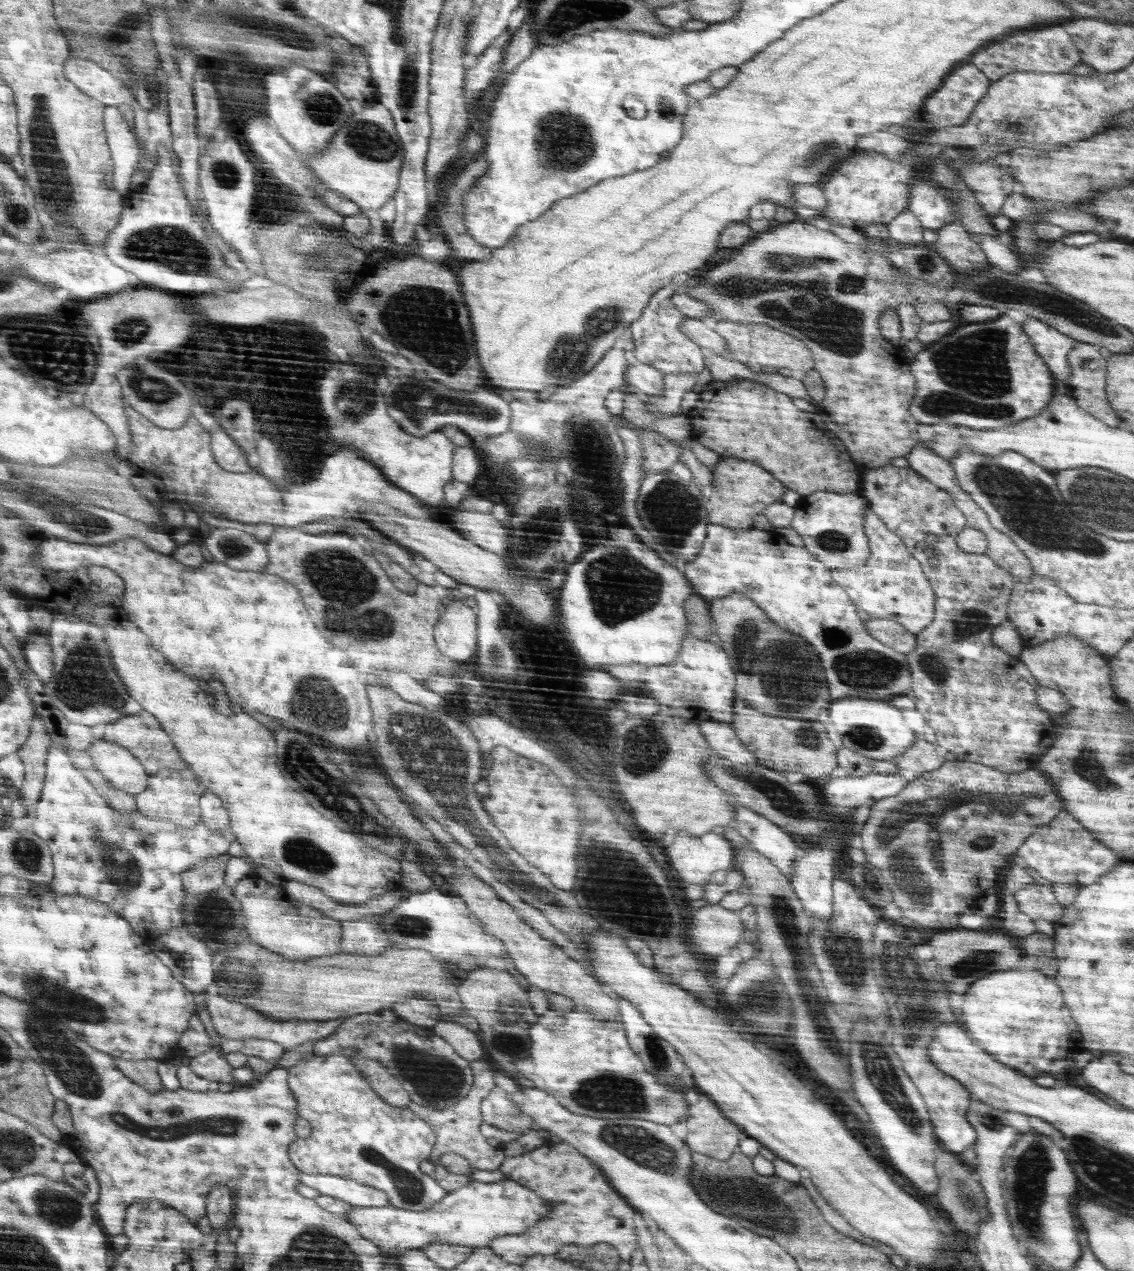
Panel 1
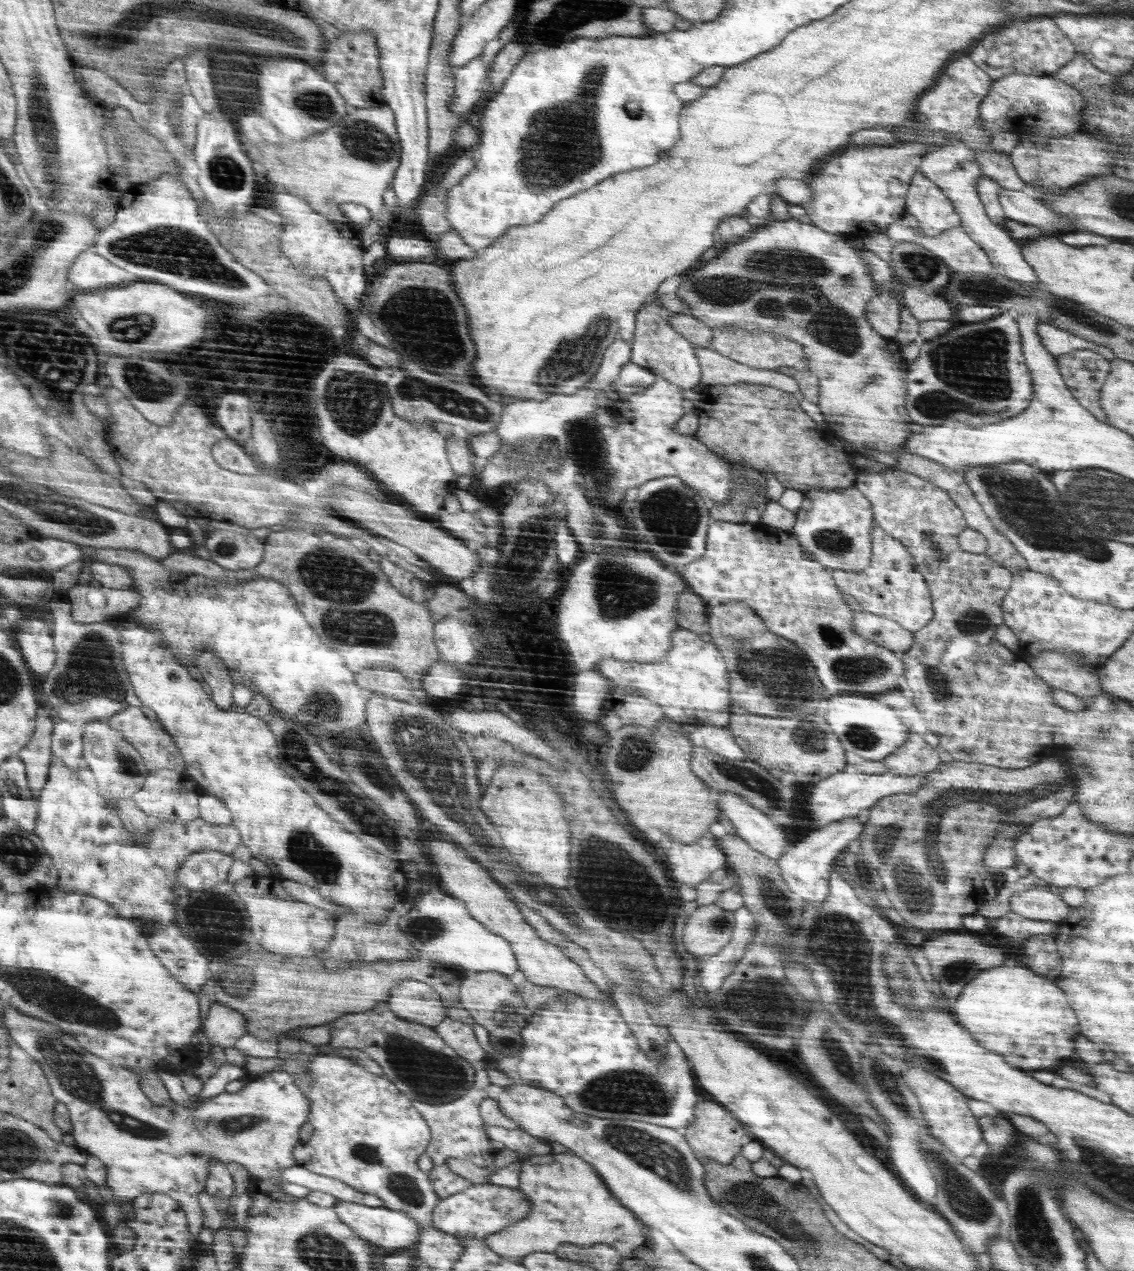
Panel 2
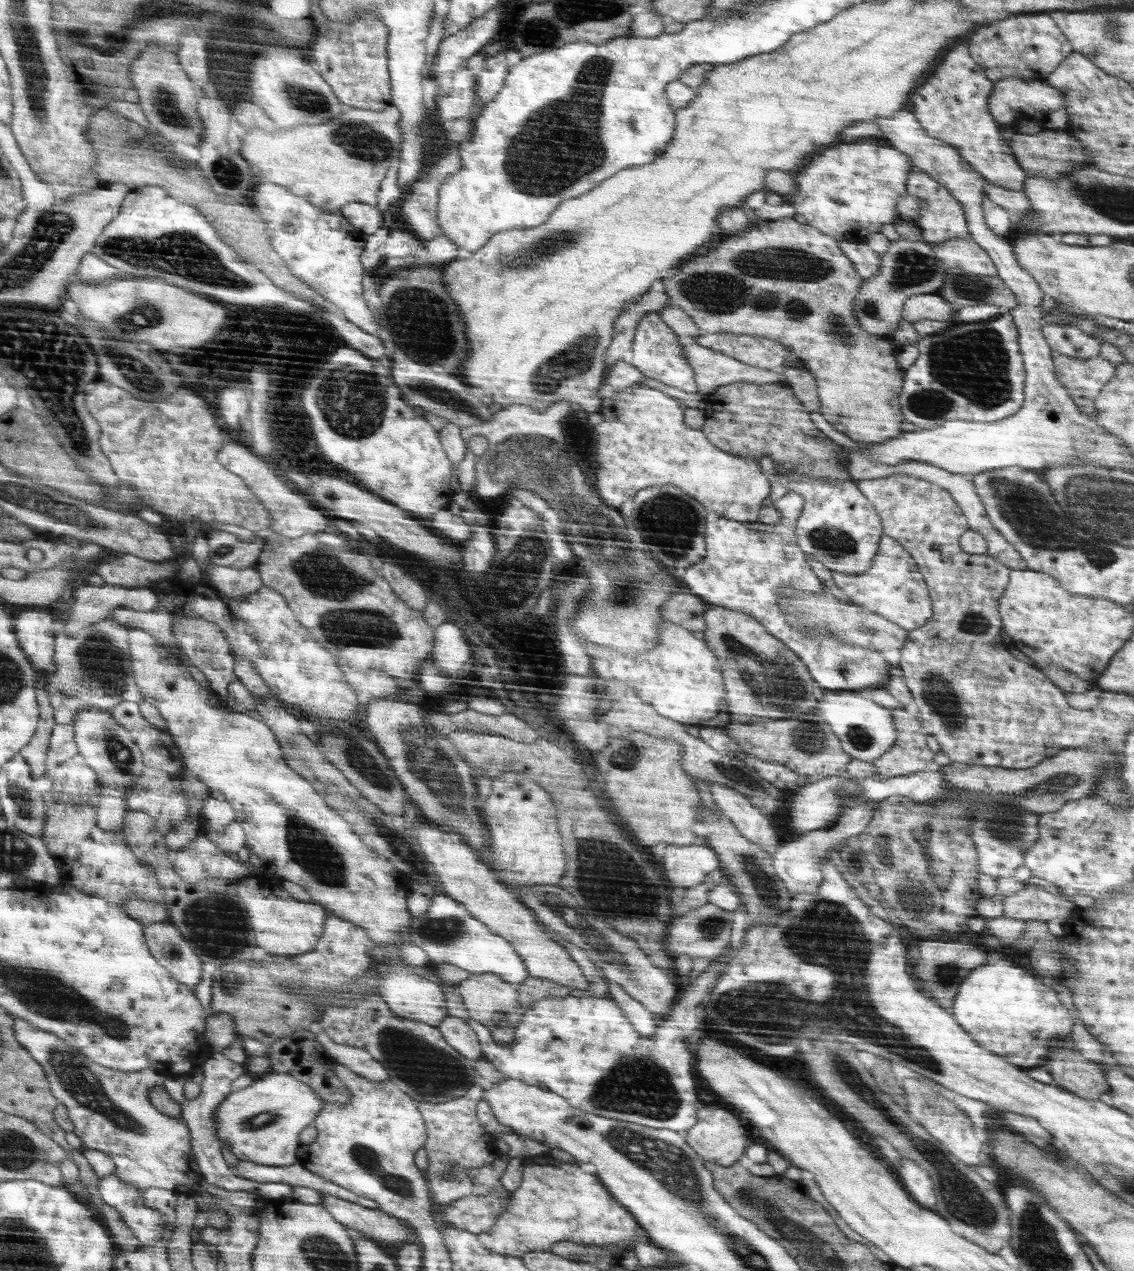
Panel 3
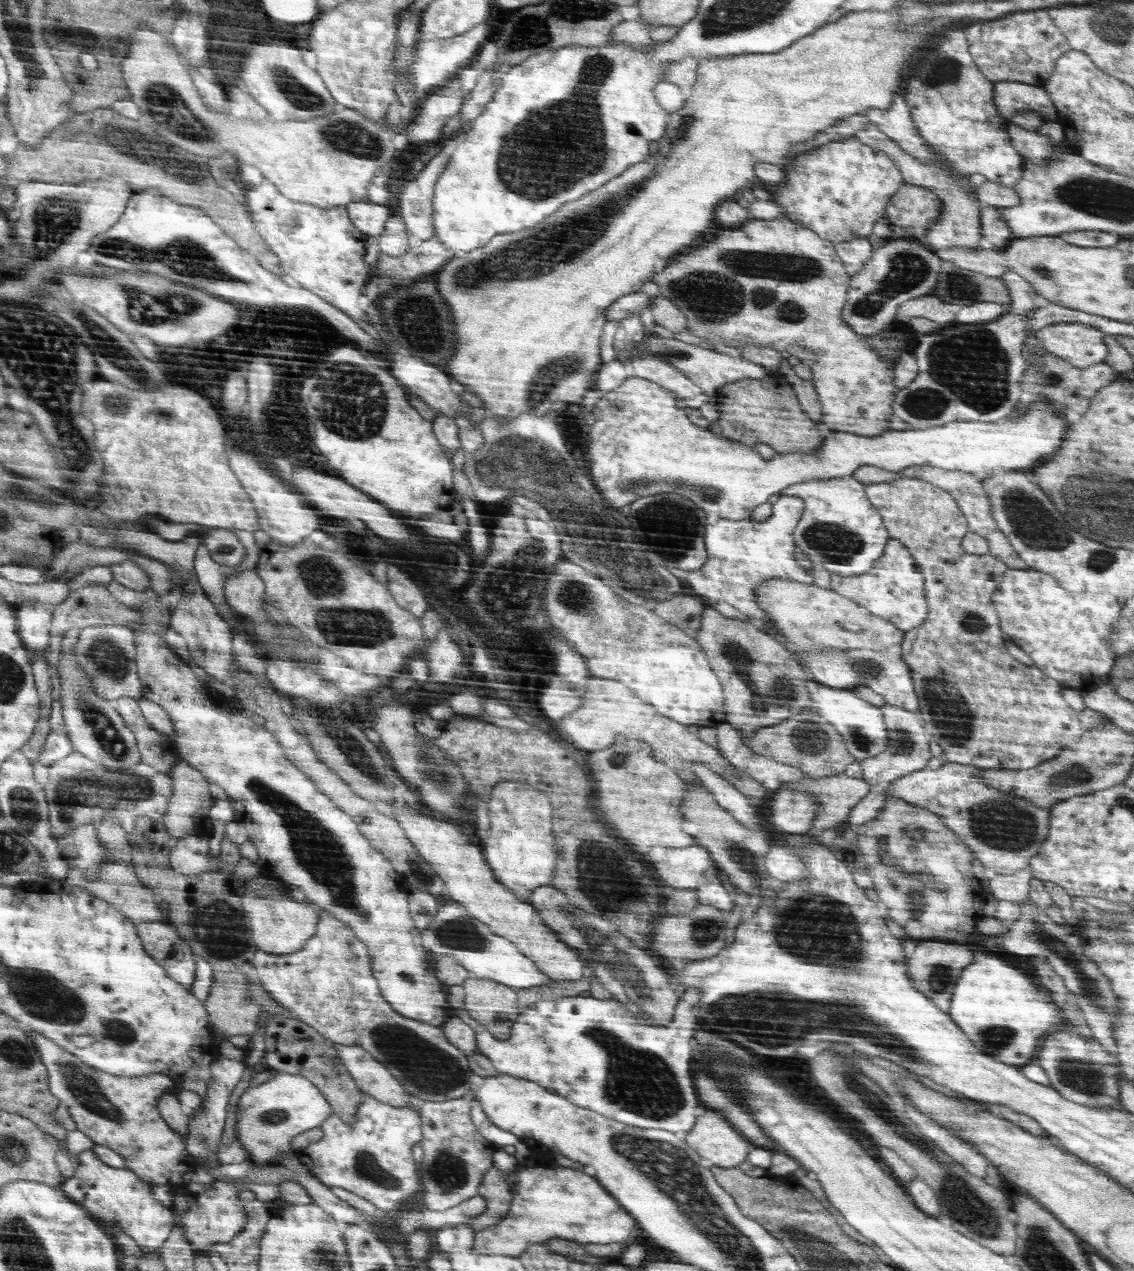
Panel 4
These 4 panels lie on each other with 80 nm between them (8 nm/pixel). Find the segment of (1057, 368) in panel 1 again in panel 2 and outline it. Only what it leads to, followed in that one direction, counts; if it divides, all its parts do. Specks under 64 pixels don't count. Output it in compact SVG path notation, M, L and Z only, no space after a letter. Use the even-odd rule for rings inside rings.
M1054 326L1042 328L1040 336L1043 338L1042 343L1045 348L1052 353L1056 361L1059 356L1074 351L1082 349L1096 350L1098 348L1098 344L1093 341L1086 340L1085 337L1078 336L1077 333L1066 332Z

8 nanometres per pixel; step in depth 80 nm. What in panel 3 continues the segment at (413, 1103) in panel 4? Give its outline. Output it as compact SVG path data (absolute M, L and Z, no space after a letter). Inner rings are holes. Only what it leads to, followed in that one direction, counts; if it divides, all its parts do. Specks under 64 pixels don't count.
M315 1031L316 1041L336 1062L350 1067L354 1072L370 1079L373 1083L388 1081L387 1070L363 1048L334 1043L324 1032Z

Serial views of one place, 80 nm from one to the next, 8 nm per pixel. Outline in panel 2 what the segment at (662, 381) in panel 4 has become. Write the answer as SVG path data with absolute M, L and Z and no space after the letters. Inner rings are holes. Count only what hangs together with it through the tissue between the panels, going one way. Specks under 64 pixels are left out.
M656 299L645 304L638 311L630 362L651 370L657 376L657 380L658 378L666 379L672 384L681 386L684 390L692 389L701 382L699 358L695 353L695 345L670 326L671 316L673 312L665 309L663 304Z

